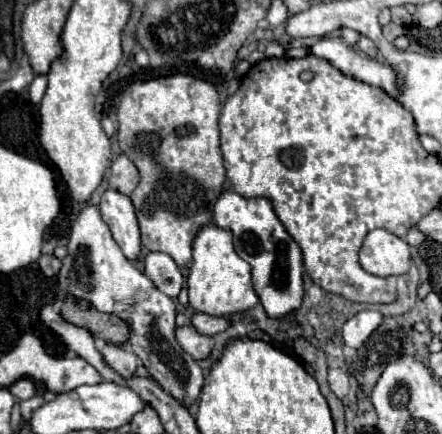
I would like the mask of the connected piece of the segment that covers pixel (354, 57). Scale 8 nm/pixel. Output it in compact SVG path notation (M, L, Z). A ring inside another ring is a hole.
M329 38L313 44L311 54L319 58L327 58L343 74L349 74L371 86L383 88L393 98L401 96L401 78L397 78L393 66L379 64L377 60L357 54L355 50L351 50L351 46L343 44L341 38Z

